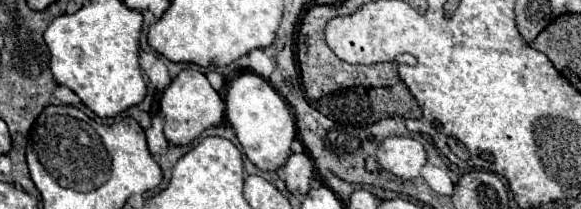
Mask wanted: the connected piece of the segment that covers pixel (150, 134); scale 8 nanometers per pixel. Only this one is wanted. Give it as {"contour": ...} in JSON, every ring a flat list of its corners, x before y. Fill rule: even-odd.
{"contour":[[161,115,153,117,153,125,145,133,147,133,147,145,149,145,151,155,157,157,157,155,167,153,169,143,167,143,167,139,163,135,163,117]]}

